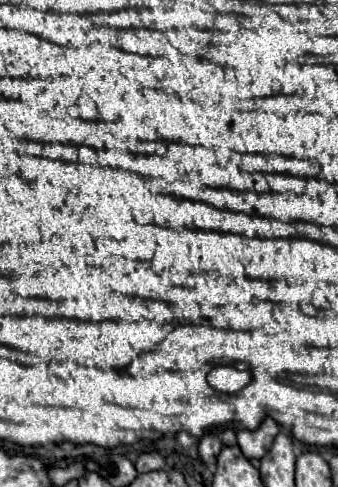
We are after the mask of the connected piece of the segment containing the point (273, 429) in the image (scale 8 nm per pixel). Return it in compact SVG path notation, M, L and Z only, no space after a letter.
M267 416L257 430L239 430L237 442L247 458L263 458L265 452L269 452L277 432L279 432L279 424L271 416Z

